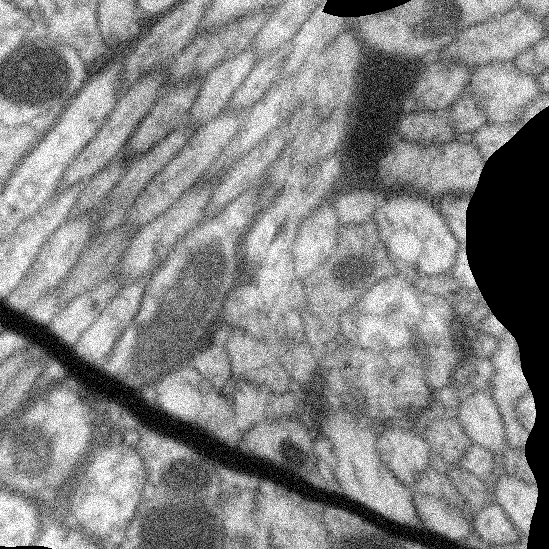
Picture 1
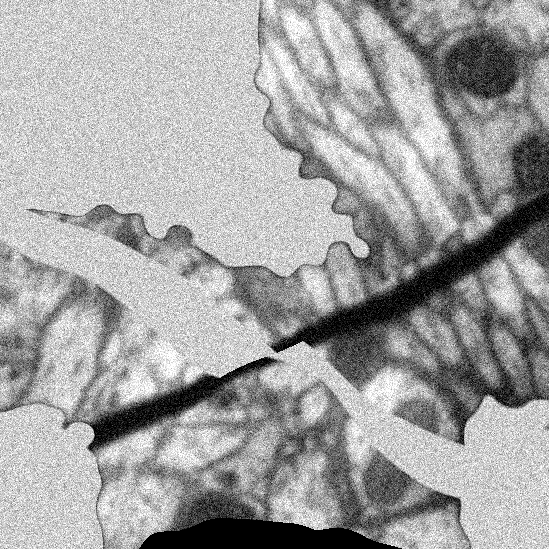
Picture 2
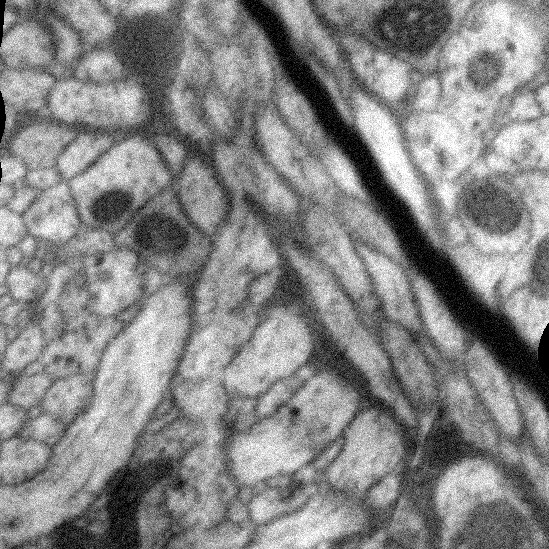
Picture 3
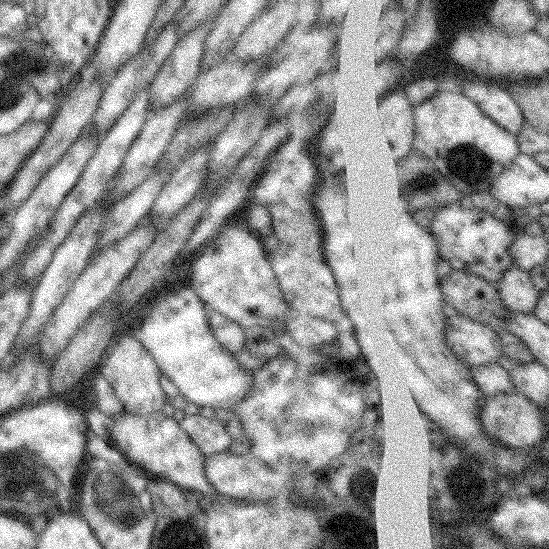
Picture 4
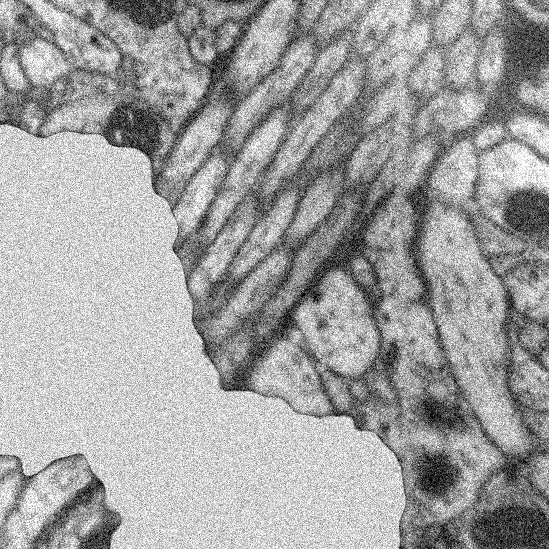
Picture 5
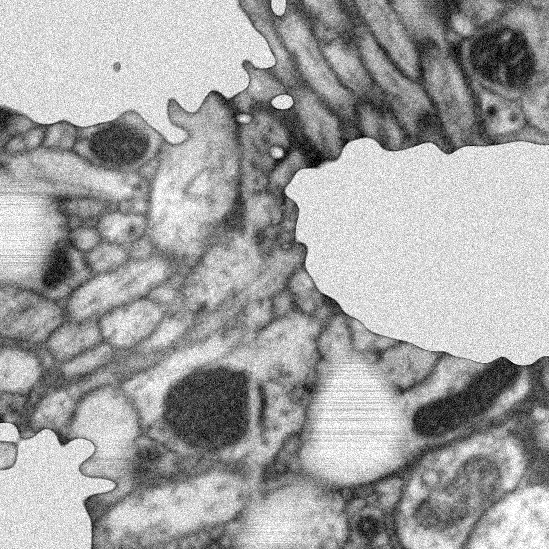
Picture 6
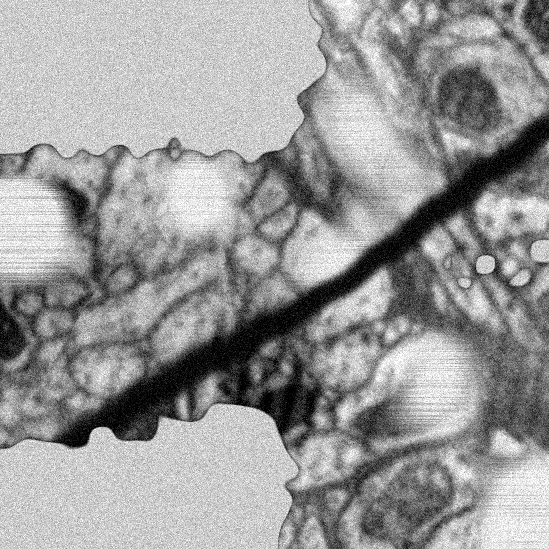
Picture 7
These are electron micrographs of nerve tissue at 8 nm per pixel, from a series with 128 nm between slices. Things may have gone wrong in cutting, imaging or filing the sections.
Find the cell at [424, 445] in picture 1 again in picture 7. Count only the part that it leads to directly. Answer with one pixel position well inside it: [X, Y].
[104, 372]

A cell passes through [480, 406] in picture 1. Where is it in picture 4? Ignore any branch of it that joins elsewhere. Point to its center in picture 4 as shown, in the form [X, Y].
[520, 295]

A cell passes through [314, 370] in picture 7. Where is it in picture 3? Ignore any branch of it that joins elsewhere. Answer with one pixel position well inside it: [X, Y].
[374, 447]

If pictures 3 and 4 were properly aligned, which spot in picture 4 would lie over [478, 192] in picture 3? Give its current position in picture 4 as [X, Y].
[32, 74]

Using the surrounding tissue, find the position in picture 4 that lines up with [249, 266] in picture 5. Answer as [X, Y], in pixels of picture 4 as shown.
[141, 204]

